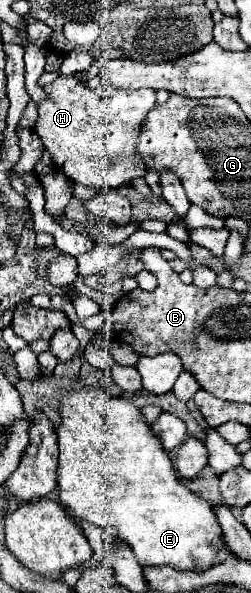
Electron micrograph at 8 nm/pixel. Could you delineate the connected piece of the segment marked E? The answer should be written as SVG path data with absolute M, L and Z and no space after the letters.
M82 387L62 397L58 413L62 423L56 429L60 447L56 475L60 501L74 521L84 519L108 533L116 533L128 543L144 567L168 563L178 571L204 571L222 561L222 551L216 553L216 549L210 547L210 541L220 535L220 525L212 507L180 483L168 453L134 403L100 387Z

